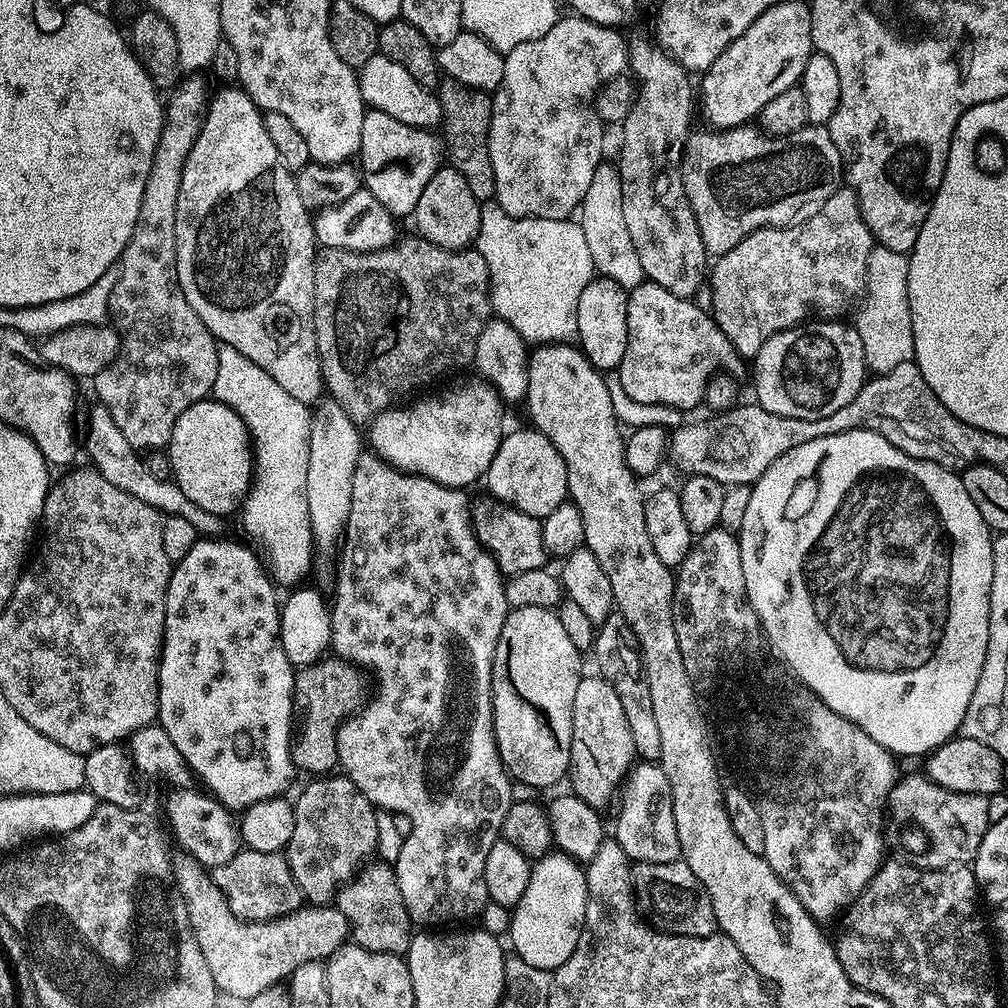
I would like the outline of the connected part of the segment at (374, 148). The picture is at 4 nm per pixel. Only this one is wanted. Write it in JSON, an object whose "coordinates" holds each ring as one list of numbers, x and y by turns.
{"coordinates":[[365,111,358,153,362,184,393,217,411,217,415,213,418,198,422,198,422,190,426,190,426,182,430,182,437,168,441,167,442,156,436,153,436,140,432,136,435,135,431,131,406,126,406,122,390,118,390,114]]}

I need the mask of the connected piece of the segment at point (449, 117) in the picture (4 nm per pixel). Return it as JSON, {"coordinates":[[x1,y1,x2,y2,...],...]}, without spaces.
{"coordinates":[[443,81,438,88,437,96,439,98,440,105,442,106,442,114,444,115,443,127,448,128,448,156,446,152,446,160,451,168,458,170,458,174,462,174,462,178,466,178,466,186,470,186,470,191,474,193,474,198,481,202,488,202,495,197,496,183,494,182,494,166,490,162,490,122,492,121,492,102,493,97,486,92,477,92,472,88,464,88,455,81]]}

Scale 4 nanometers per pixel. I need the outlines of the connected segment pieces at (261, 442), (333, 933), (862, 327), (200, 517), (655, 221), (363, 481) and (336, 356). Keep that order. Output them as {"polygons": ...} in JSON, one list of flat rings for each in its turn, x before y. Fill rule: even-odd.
{"polygons":[[[217,343,218,378,214,378,211,395,226,406,230,406,242,418,247,426,251,441,254,443,254,477,248,497,243,502,244,532,247,539,262,553,263,559,270,565,270,575,277,585,295,585,302,576,312,568,312,551,316,544,310,510,306,506,306,466,310,466,310,408,298,402,294,394,286,394,262,366,254,366,250,358,246,358,234,346]],[[180,854,175,857,174,871,176,874,176,887,179,888,186,906,188,917,192,923,194,936,202,950,202,958,206,958,206,966,210,966,210,974,214,974,214,982,221,993,240,1002,247,1002,254,998,254,994,262,994,262,990,277,987,281,982,287,981,298,966,306,966,306,962,327,961,337,950,349,943,348,919,336,906,301,906,298,911,291,912,277,920,262,920,247,922,239,920,233,915,224,895,213,883,203,864,199,864,194,857]],[[881,244,873,246,870,262,866,262,862,303,855,316,854,327,858,338,862,338,864,362,873,373,889,372,894,366,902,366,902,362,913,359,914,326,910,322,908,256,905,253]],[[93,403,93,408,88,412,88,429,85,430,84,436,82,432,82,448,88,451,91,467,102,474,102,478,106,478,106,482,110,482,110,486,118,486,118,490,122,490,126,494,130,494,134,498,138,498,142,502,146,502,150,506,159,508,161,513,170,516,181,516,189,522,194,522,197,533,212,534,218,524,218,518,214,514,210,514,206,510,202,510,198,506,194,506,194,502,190,502,190,498,186,498,186,494,182,494,182,490,172,480,159,481,150,474,145,468,145,463,138,457,137,451,133,449,126,438,122,438,122,430,118,430,118,426,110,418,110,410,106,410,106,406,102,403]],[[655,43,649,44,635,44,630,48,630,72,640,85,638,88,638,97,635,101,635,107,630,111,629,116,625,118,622,123,624,133,621,134,620,140,620,162,618,161,618,169,622,188,622,211,623,218,626,221,627,232,630,233,630,239,634,242,634,249,638,252,638,259,642,262,642,270,645,277,651,283,658,286,666,286,666,290,670,290,670,294,678,294,679,296,686,296,689,298,695,297,696,291,700,288,700,283,705,283,706,280,706,264,704,268,704,260,706,261,706,253,704,250,704,243,702,242,702,234,698,230,698,222,694,218,694,210,690,206,690,198,686,198,686,186,682,182,681,165,684,162,684,147,688,145,688,138,693,131,692,112,694,116,694,84,691,84,689,73,682,65,677,63,665,55,663,51,657,47]],[[364,450,361,451,358,462,354,466,354,474,352,475,352,485,350,486,350,512,348,514,348,521,344,524,342,539,344,545,340,548,340,565,336,568,336,597,331,597,330,611,332,614,332,647,331,651,335,653,339,659,350,660,357,665,363,666,369,673,370,671,376,674,376,680,380,683,380,690,376,694,376,698,372,699,362,708,359,714,351,717,345,721,338,734,336,735,336,745,338,746,339,767,342,769,343,775,347,776,349,780,354,782,354,786,358,786,358,790,362,790,366,794,366,798,377,809,385,812,401,812,408,814,413,823,413,832,409,837,404,838,404,845,402,846,402,854,398,854,396,863,396,877,398,878,398,890,402,890,402,902,406,906,406,910,410,914,413,925,416,926,448,926,451,920,468,920,479,917,480,912,486,905,488,905,488,891,486,890,486,854,490,854,490,846,494,846,494,842,501,839,502,833,500,827,506,818,506,810,514,802,514,795,512,796,512,788,514,789,513,781,510,779,508,772,504,769,504,763,500,760,498,748,496,746,496,739,492,730,492,667,494,666,494,650,498,638,502,634,502,626,506,622,509,614,509,606,506,602,506,594,504,593,504,586,506,583,505,577,501,570,497,567,493,558,486,551,485,548,476,541,476,533,472,530,472,514,470,511,470,496,469,493,462,488,447,488,444,484,434,482,425,476,416,476,412,472,404,472,400,468,396,468,393,464,388,464,375,451]],[[415,238,415,239,416,239,416,240,406,240,406,241,404,241,404,242,403,242,403,240,402,240,402,241,401,241,401,242,398,242,398,243,396,243,396,244,394,244,394,245,393,245,393,246,392,246,392,247,391,247,391,248,384,248,384,249,383,249,383,251,381,251,381,252,351,252,351,251,350,251,350,250,338,250,338,249,337,249,337,248,325,248,325,249,323,249,323,251,321,251,321,252,320,252,320,253,319,253,319,255,317,255,317,257,316,257,316,269,315,269,315,270,314,270,314,310,315,310,315,311,316,311,316,313,315,313,315,314,314,314,314,326,315,326,315,327,316,327,316,345,317,345,317,346,318,346,318,354,319,354,319,355,320,355,320,375,321,375,321,377,322,377,322,381,323,381,323,387,324,387,324,388,325,388,325,389,326,389,326,392,327,392,327,395,328,395,328,396,329,396,329,397,331,397,331,399,333,399,333,400,336,400,336,401,337,401,337,402,338,402,338,406,342,406,342,410,346,410,346,414,347,414,347,415,348,415,348,416,349,416,349,417,350,417,350,419,351,419,351,420,352,420,352,421,354,421,354,423,355,423,355,424,357,424,357,426,368,426,368,425,371,425,371,423,372,423,372,421,373,421,373,420,375,420,375,418,376,418,376,416,378,416,378,415,380,415,380,414,382,414,382,413,383,413,383,412,384,412,384,411,386,411,386,410,387,410,387,408,394,408,394,407,397,407,397,405,399,405,399,404,400,404,400,403,401,403,401,401,403,401,403,400,404,400,404,399,405,399,405,398,408,398,408,397,411,397,411,396,412,396,412,395,413,395,413,394,416,394,416,393,412,393,412,394,411,394,411,392,416,392,416,391,418,391,418,390,419,390,419,388,424,388,424,387,426,387,426,386,427,386,427,384,432,384,432,383,434,383,434,382,435,382,435,380,440,380,440,379,442,379,442,378,443,378,443,376,444,376,444,375,446,375,446,374,447,374,447,372,456,372,456,371,458,371,458,370,459,370,459,368,464,368,464,367,466,367,466,366,467,366,467,368,468,368,468,367,469,367,469,365,471,365,471,364,472,364,472,363,473,363,473,360,474,360,474,358,475,358,475,347,476,347,476,346,477,346,477,345,478,345,478,336,479,336,479,335,480,335,480,334,482,334,482,330,483,330,483,329,484,329,484,327,486,327,486,325,487,325,487,324,488,324,488,321,489,321,489,319,490,319,490,317,491,317,491,316,492,316,492,315,493,315,493,310,492,310,492,293,491,293,491,291,490,291,490,270,489,270,489,269,488,269,488,267,487,267,487,266,486,266,486,258,482,258,482,254,481,254,481,253,480,253,480,252,478,252,478,251,476,251,476,249,475,249,475,247,472,247,472,246,469,246,469,247,466,247,466,248,457,248,457,249,455,249,455,248,443,248,443,247,442,247,442,246,438,246,438,245,437,245,437,244,432,244,432,243,431,243,431,242,430,242,430,241,429,241,429,240,425,240,425,239,423,239,423,238]]]}

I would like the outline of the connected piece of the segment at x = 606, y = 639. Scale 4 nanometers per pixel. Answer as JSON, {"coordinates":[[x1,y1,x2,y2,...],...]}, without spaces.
{"coordinates":[[613,614,598,626,594,657,599,675,614,686,614,694,622,701,622,710,626,713,626,723,630,726,630,738,634,738,634,750,637,757,644,762,659,761,662,741,658,735,658,725,654,718,654,705,650,702,650,686,644,673,644,654,638,646,638,638,634,638,634,630,618,614]]}

